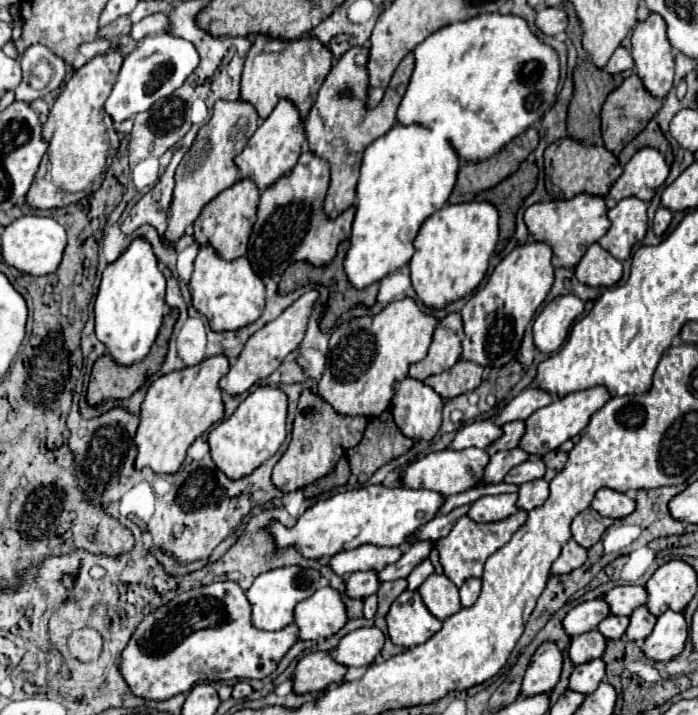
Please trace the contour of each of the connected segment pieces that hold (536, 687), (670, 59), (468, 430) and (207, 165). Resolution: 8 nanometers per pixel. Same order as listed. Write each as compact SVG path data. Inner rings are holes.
M554 641L542 643L532 655L528 671L524 675L522 693L530 697L552 691L560 679L560 673L562 673L562 651L556 647Z
M650 15L644 23L636 25L632 35L632 57L646 91L664 99L672 89L674 53L666 37L666 23L660 15Z
M488 419L486 421L474 421L474 423L468 423L468 425L458 429L450 447L452 449L466 449L466 447L486 449L500 435L502 435L502 429L496 423L492 423Z
M216 101L210 121L198 131L192 147L180 161L176 169L176 185L172 193L172 205L168 213L168 229L164 239L174 245L184 231L198 219L206 203L210 203L218 193L232 187L240 177L234 165L234 157L246 147L248 139L258 129L258 113L250 103L244 101Z

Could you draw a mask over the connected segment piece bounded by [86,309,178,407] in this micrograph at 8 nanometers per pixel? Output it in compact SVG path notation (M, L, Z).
M170 309L166 313L164 323L160 327L160 335L158 335L156 343L152 345L152 351L148 353L148 359L142 359L140 363L136 363L136 367L116 367L116 363L112 363L112 359L108 359L108 355L102 355L98 359L94 363L94 367L92 367L92 373L90 373L90 383L88 383L88 393L86 393L88 405L96 407L96 405L102 405L108 399L126 399L134 391L138 391L148 377L152 377L154 373L158 373L160 371L160 365L162 365L162 361L166 357L166 351L168 351L168 341L170 341L170 335L172 335L172 327L176 323L176 317L178 317L178 309Z

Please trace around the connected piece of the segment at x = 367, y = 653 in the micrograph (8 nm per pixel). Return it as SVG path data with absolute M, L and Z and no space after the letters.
M362 627L348 633L334 651L334 659L346 667L368 667L384 647L378 627Z

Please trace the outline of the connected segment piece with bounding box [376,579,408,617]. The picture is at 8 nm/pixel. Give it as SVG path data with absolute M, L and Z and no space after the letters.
M396 579L396 581L386 581L386 583L380 583L380 589L378 589L378 615L386 615L390 605L396 601L396 597L406 589L406 579Z

